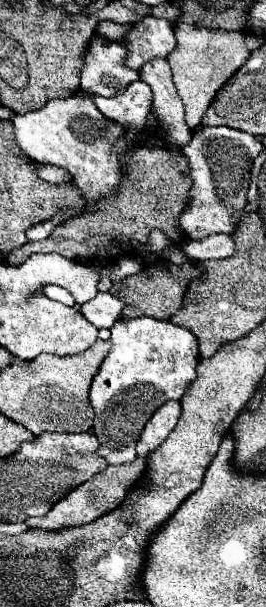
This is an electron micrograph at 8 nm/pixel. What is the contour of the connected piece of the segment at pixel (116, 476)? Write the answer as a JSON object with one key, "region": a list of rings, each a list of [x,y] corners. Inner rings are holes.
{"region":[[[137,457],[135,461],[125,463],[125,465],[109,465],[105,471],[97,473],[95,477],[91,477],[89,481],[85,481],[83,485],[73,489],[67,497],[57,501],[47,515],[29,519],[27,527],[29,529],[43,529],[43,531],[59,531],[63,527],[75,527],[75,525],[85,525],[85,523],[95,521],[97,517],[101,517],[101,515],[113,511],[117,505],[121,505],[129,487],[143,475],[145,465],[147,465],[147,457]]]}

